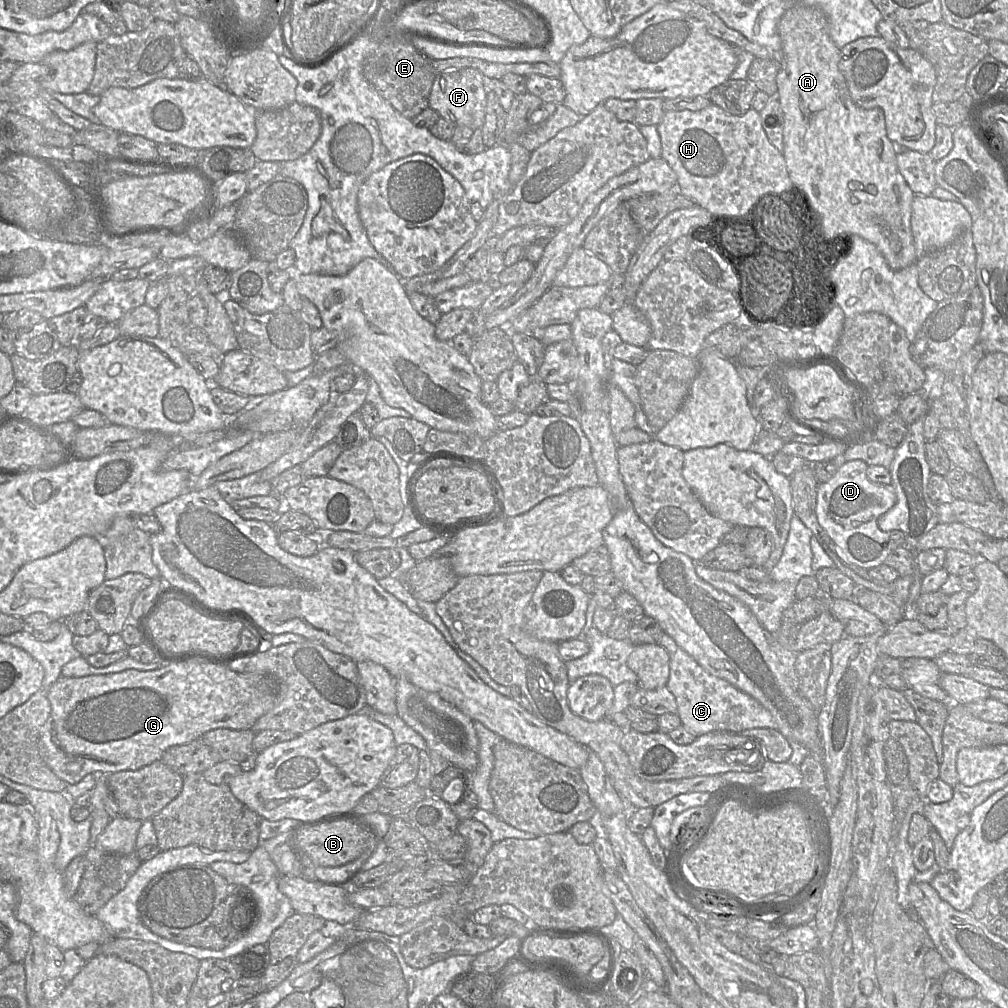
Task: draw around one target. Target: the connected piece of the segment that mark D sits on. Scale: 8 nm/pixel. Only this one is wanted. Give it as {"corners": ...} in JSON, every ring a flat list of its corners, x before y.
{"corners":[[862,460,846,461,837,473,817,488,816,516,838,550,851,563,867,571,884,563,888,554,904,545,900,530,882,531,878,519,897,501,892,484,870,481,866,475,868,465]]}

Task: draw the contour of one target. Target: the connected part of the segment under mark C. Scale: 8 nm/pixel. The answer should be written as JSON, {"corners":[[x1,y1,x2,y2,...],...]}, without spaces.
{"corners":[[662,634,658,644,666,649,670,658,669,678,665,686,675,697,677,714,689,732,698,737,711,732,740,733,752,728,776,729,776,723,766,708,728,681,707,672,668,634]]}

